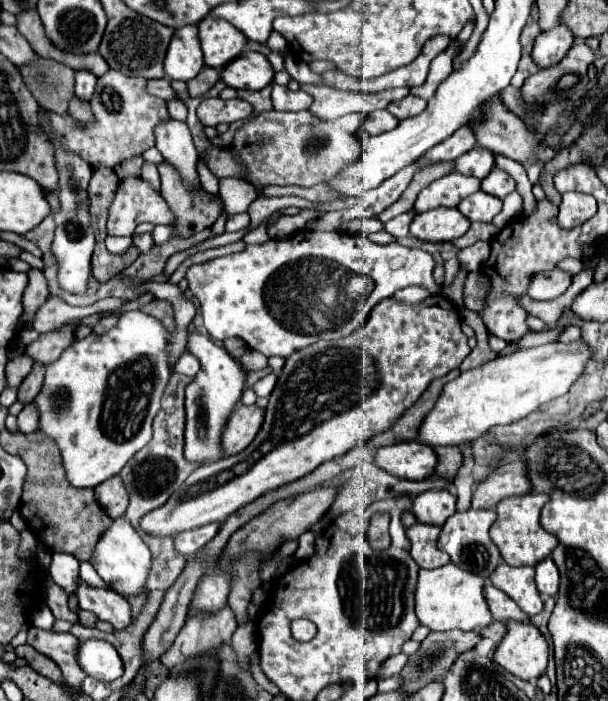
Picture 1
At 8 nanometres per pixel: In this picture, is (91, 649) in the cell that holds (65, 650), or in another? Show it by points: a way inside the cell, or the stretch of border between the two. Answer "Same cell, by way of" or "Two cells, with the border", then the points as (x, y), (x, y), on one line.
Two cells, with the border (80, 642), (77, 646), (76, 659), (79, 663), (79, 666), (88, 675)

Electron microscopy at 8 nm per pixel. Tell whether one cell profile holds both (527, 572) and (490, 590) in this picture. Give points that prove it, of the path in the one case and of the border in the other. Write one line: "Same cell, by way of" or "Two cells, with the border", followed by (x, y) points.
Two cells, with the border (487, 582), (493, 583), (495, 588), (505, 592), (530, 617)

